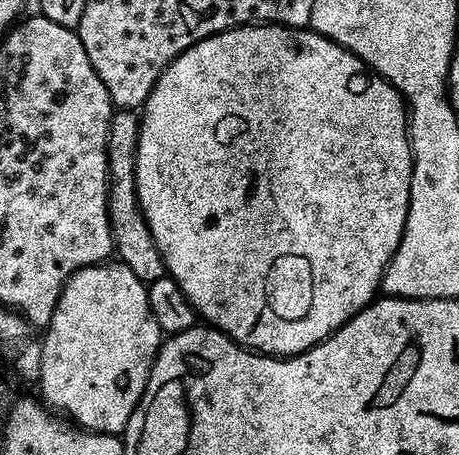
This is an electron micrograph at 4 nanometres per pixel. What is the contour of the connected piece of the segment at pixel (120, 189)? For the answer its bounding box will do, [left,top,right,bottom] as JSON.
[108,108,166,286]

